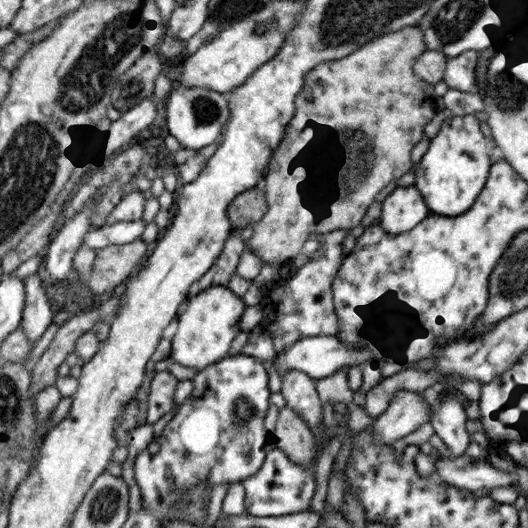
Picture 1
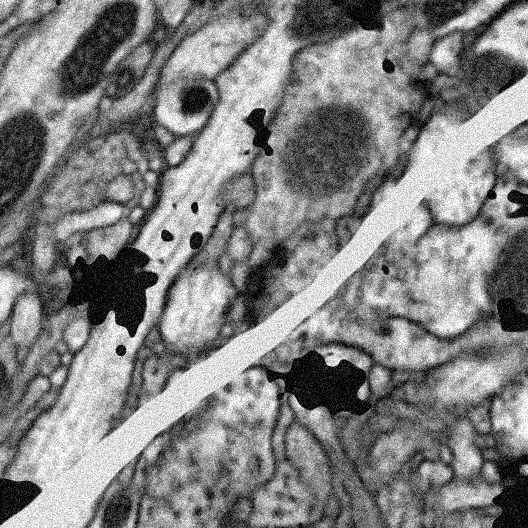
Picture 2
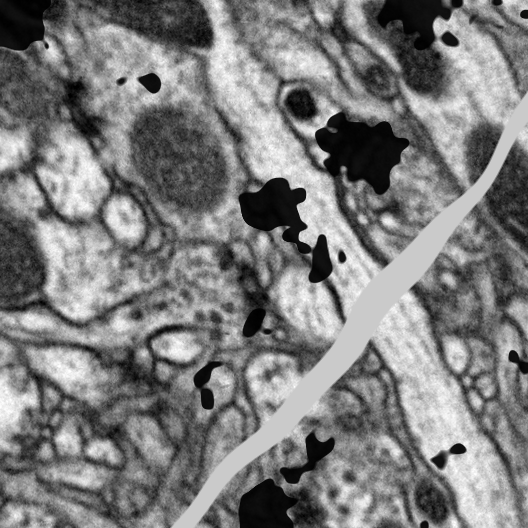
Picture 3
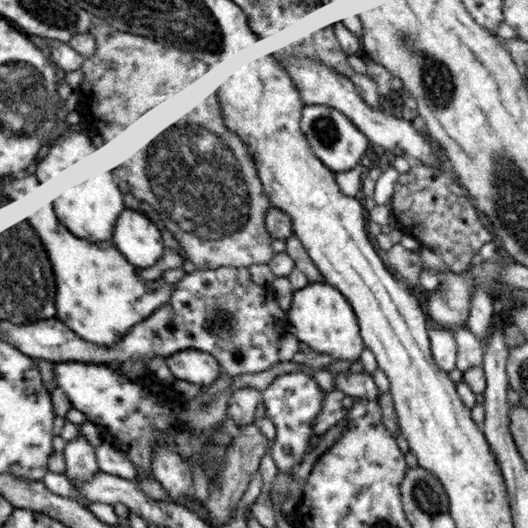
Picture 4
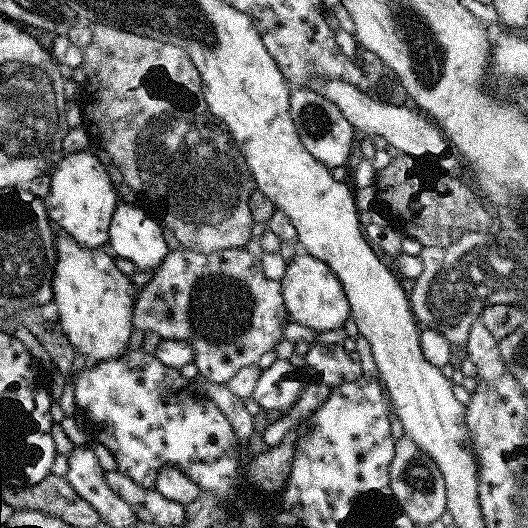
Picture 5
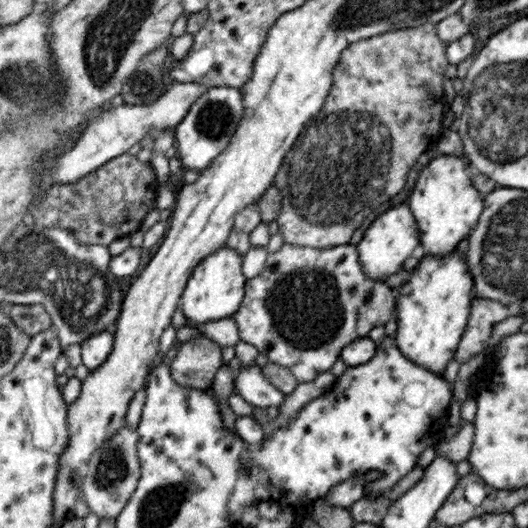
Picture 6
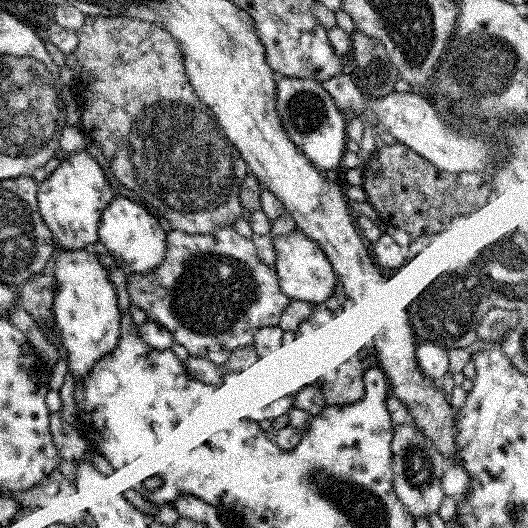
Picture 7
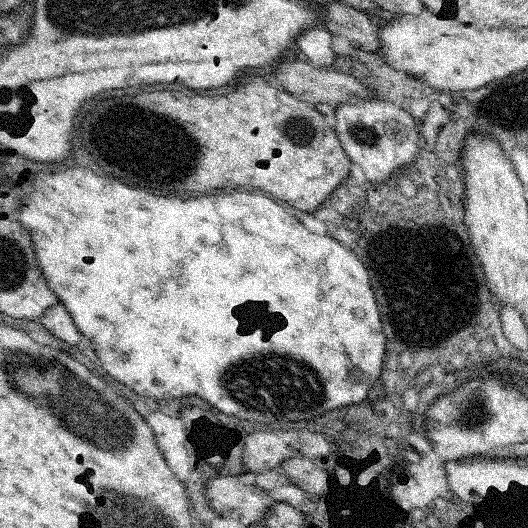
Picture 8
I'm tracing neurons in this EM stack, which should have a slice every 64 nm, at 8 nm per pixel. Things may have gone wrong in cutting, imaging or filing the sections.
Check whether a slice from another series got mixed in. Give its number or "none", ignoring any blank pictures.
8

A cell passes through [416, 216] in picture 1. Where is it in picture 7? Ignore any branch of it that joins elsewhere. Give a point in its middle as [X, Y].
[134, 240]

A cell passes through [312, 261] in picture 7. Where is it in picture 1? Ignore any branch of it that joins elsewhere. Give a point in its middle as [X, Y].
[207, 323]

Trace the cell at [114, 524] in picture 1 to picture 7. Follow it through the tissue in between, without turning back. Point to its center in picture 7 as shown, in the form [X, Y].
[418, 468]

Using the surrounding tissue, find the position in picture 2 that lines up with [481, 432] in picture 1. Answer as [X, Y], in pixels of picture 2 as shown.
[494, 448]

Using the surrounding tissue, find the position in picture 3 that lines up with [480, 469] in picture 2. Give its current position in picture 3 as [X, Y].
[54, 446]

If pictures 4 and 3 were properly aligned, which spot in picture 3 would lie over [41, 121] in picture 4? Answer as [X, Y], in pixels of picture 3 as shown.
[32, 117]

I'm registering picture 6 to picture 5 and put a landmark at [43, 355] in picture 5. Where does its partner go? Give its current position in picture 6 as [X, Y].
[484, 355]

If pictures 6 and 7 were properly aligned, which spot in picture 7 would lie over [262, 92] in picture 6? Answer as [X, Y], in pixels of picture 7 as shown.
[259, 83]

